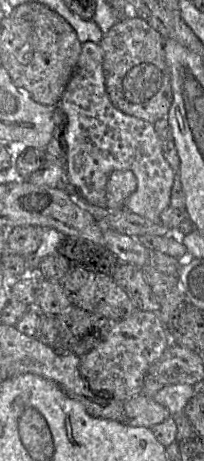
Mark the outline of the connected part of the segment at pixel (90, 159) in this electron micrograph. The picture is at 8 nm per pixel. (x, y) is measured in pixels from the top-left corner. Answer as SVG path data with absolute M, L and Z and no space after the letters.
M82 43L79 61L59 103L67 116L68 181L87 202L106 207L109 175L115 170L130 170L137 178L137 188L123 207L160 224L161 212L170 205L174 171L163 156L162 140L154 125L125 114L112 104L105 85L103 63L104 51L100 43Z

